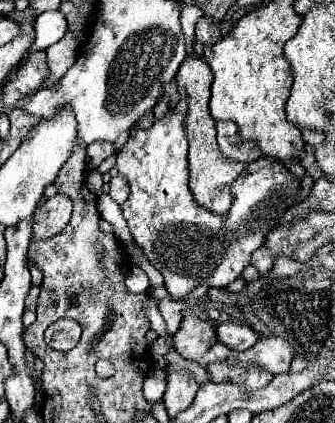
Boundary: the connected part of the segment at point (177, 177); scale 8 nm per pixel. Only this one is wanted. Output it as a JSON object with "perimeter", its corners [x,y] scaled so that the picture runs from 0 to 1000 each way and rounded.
{"perimeter":[[[540,234],[493,277],[463,286],[445,305],[403,305],[403,319],[391,319],[367,352],[349,362],[355,414],[367,414],[391,442],[385,470],[361,485],[367,513],[379,518],[403,574],[427,589],[451,626],[487,650],[493,683],[522,712],[552,707],[594,674],[672,683],[684,669],[713,660],[731,626],[749,617],[755,593],[791,574],[791,556],[869,494],[899,447],[893,423],[881,423],[845,385],[827,385],[821,376],[773,376],[755,381],[731,400],[731,409],[690,435],[701,475],[684,494],[684,508],[636,508],[606,489],[582,485],[564,452],[561,331],[552,314],[558,262],[558,234]]]}

